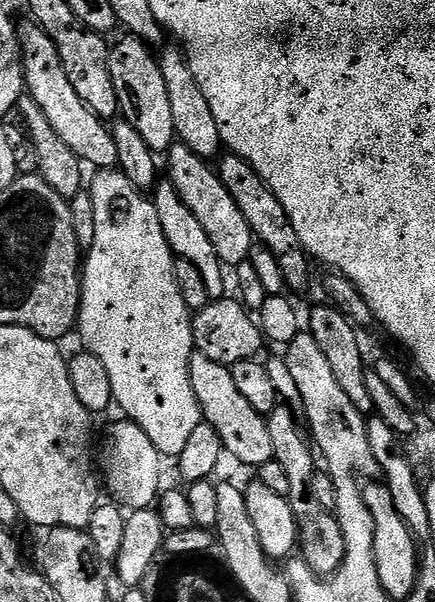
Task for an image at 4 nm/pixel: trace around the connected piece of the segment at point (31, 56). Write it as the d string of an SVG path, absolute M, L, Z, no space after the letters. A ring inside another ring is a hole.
M31 19L22 20L16 27L16 38L20 44L20 62L24 65L24 88L27 96L38 103L42 115L50 119L50 127L58 131L58 139L70 147L85 166L93 165L93 170L116 169L118 147L114 147L112 130L99 117L94 116L78 99L74 87L70 87L70 79L66 79L66 71L62 67L62 59L54 47L54 43Z

